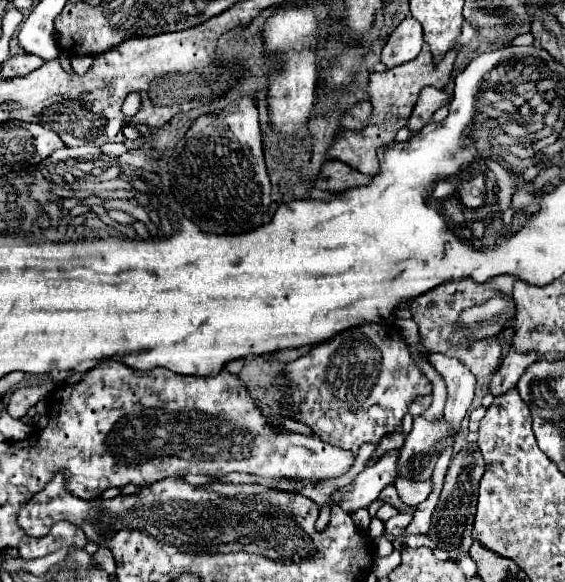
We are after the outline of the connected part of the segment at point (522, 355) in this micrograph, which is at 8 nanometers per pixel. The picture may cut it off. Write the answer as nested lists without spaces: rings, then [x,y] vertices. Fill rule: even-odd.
[[[510,348],[508,354],[504,356],[498,372],[494,374],[494,380],[490,382],[490,392],[494,396],[506,392],[506,388],[514,388],[522,376],[522,372],[526,372],[526,368],[536,360],[536,352],[518,352],[516,348]]]

